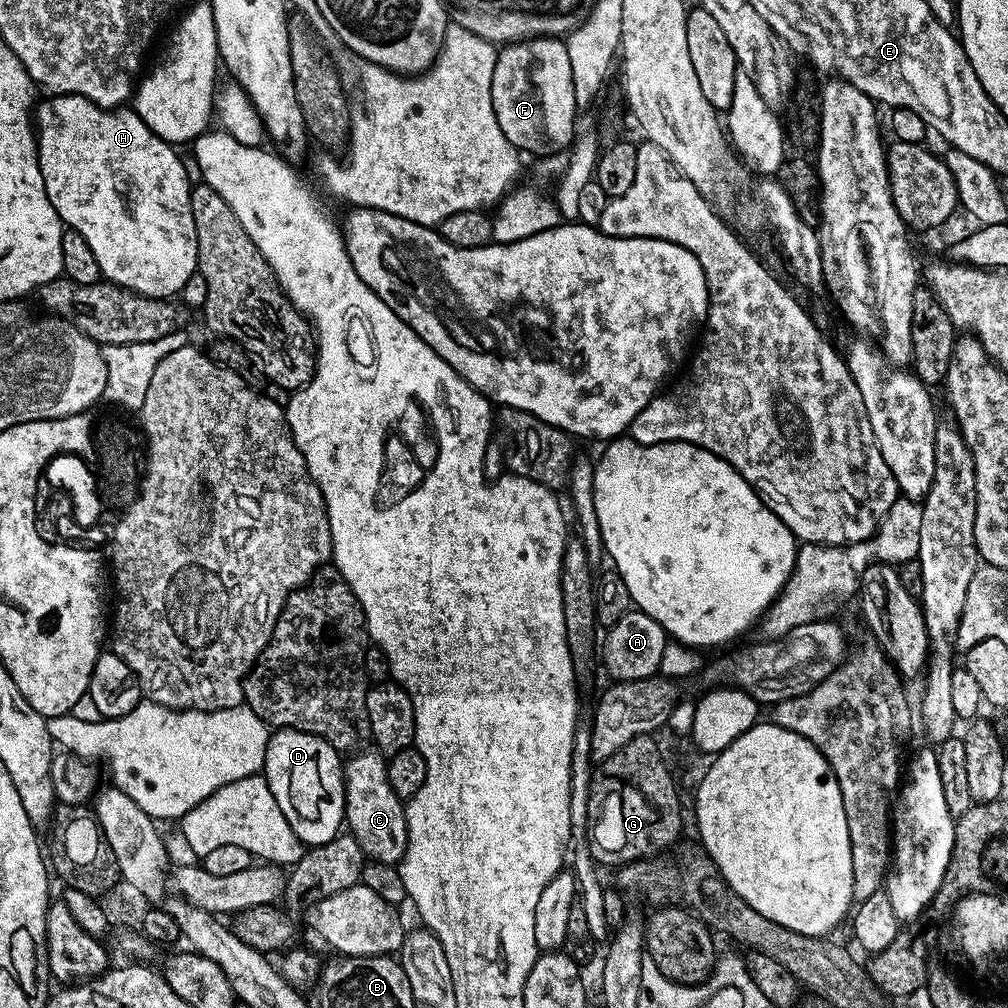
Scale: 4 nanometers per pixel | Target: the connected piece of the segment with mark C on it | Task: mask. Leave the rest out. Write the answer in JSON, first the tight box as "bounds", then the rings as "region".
{"bounds":[343,750,408,865],"region":[[[357,750],[343,761],[344,770],[344,824],[355,836],[369,861],[399,865],[408,848],[405,801],[394,794],[388,777],[388,762],[383,752]]]}

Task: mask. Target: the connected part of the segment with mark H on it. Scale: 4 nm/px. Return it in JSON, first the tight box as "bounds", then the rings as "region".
{"bounds":[34,94,197,298],"region":[[[52,94],[49,100],[41,99],[34,108],[34,131],[36,134],[36,153],[42,170],[42,182],[46,186],[46,194],[54,206],[54,210],[60,215],[61,222],[82,234],[90,250],[94,250],[94,258],[98,258],[101,277],[105,281],[112,281],[118,287],[128,288],[140,296],[157,298],[172,298],[186,285],[186,280],[197,272],[196,255],[196,227],[194,226],[194,214],[190,206],[192,188],[188,184],[188,172],[180,161],[180,156],[173,145],[167,144],[160,136],[155,136],[142,122],[142,118],[135,110],[109,110],[100,108],[94,102],[90,102],[85,96],[70,96],[67,94]]]}

